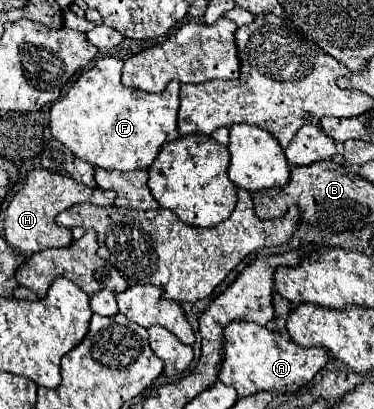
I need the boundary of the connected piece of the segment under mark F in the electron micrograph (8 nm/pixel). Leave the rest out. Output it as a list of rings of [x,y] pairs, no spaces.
[[[117,57],[97,59],[95,65],[79,75],[79,79],[69,89],[67,97],[55,101],[51,105],[49,125],[51,135],[61,141],[73,155],[91,163],[93,167],[101,167],[107,171],[133,171],[133,169],[149,169],[161,147],[167,141],[179,139],[177,133],[177,111],[179,111],[179,81],[171,81],[163,93],[143,93],[137,89],[127,89],[121,83],[121,67],[123,61]]]

